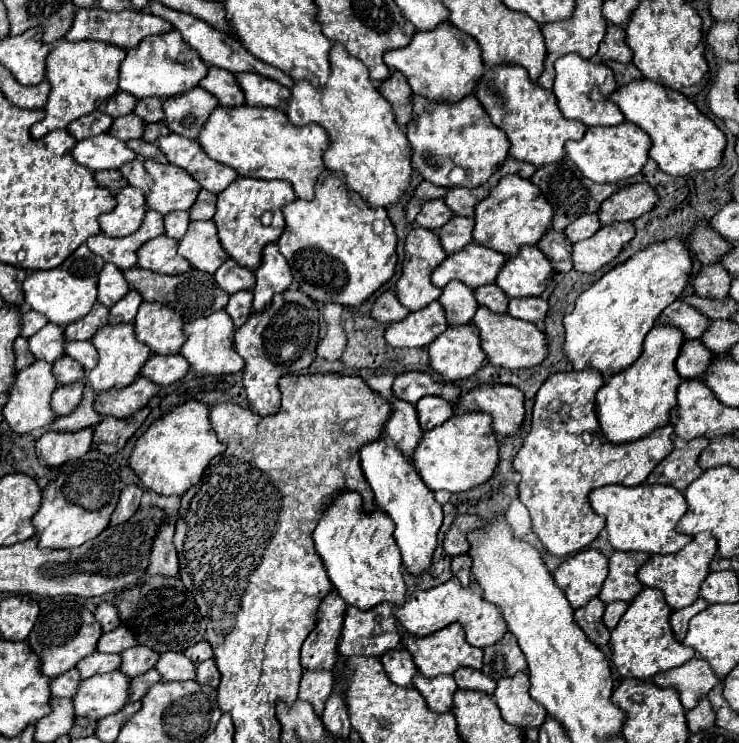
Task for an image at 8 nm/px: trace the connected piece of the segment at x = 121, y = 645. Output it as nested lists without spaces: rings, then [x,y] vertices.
[[[118,626],[118,628],[114,628],[114,630],[110,630],[110,632],[106,632],[106,634],[100,636],[96,650],[98,650],[98,652],[122,652],[122,650],[126,650],[126,648],[132,648],[134,644],[136,644],[136,640],[134,640],[134,636],[128,632],[128,628]]]

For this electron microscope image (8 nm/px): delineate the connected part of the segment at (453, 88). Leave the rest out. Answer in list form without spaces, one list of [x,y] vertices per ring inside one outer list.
[[[442,22],[434,30],[416,32],[408,46],[388,50],[384,54],[384,62],[390,70],[398,70],[406,76],[414,94],[436,102],[456,102],[458,98],[472,94],[474,82],[480,78],[480,72],[484,72],[484,62],[476,40],[450,22]]]

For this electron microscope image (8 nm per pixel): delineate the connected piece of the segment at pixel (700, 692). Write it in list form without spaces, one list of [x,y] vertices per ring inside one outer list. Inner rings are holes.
[[[692,658],[686,664],[672,668],[668,672],[658,672],[652,682],[658,688],[674,688],[680,694],[682,706],[686,710],[694,708],[700,696],[706,696],[712,686],[716,686],[720,680],[712,672],[712,668],[702,658]]]

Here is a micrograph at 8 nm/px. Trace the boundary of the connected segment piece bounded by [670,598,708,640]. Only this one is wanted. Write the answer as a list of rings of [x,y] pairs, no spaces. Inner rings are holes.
[[[698,598],[694,604],[690,604],[690,606],[686,606],[686,608],[680,608],[680,610],[674,610],[674,612],[672,612],[672,616],[670,616],[670,626],[672,626],[672,630],[674,630],[676,640],[684,640],[690,618],[696,616],[698,612],[702,612],[706,606],[708,606],[708,602],[702,600],[702,598]]]

